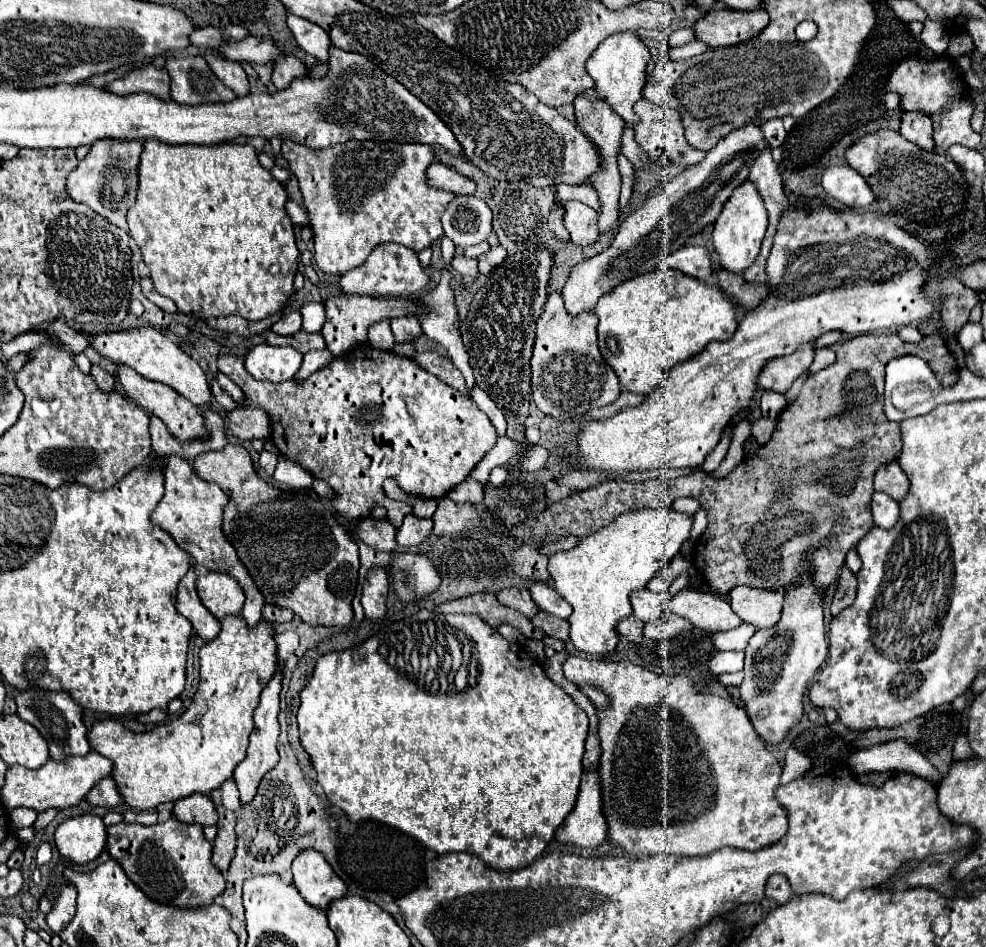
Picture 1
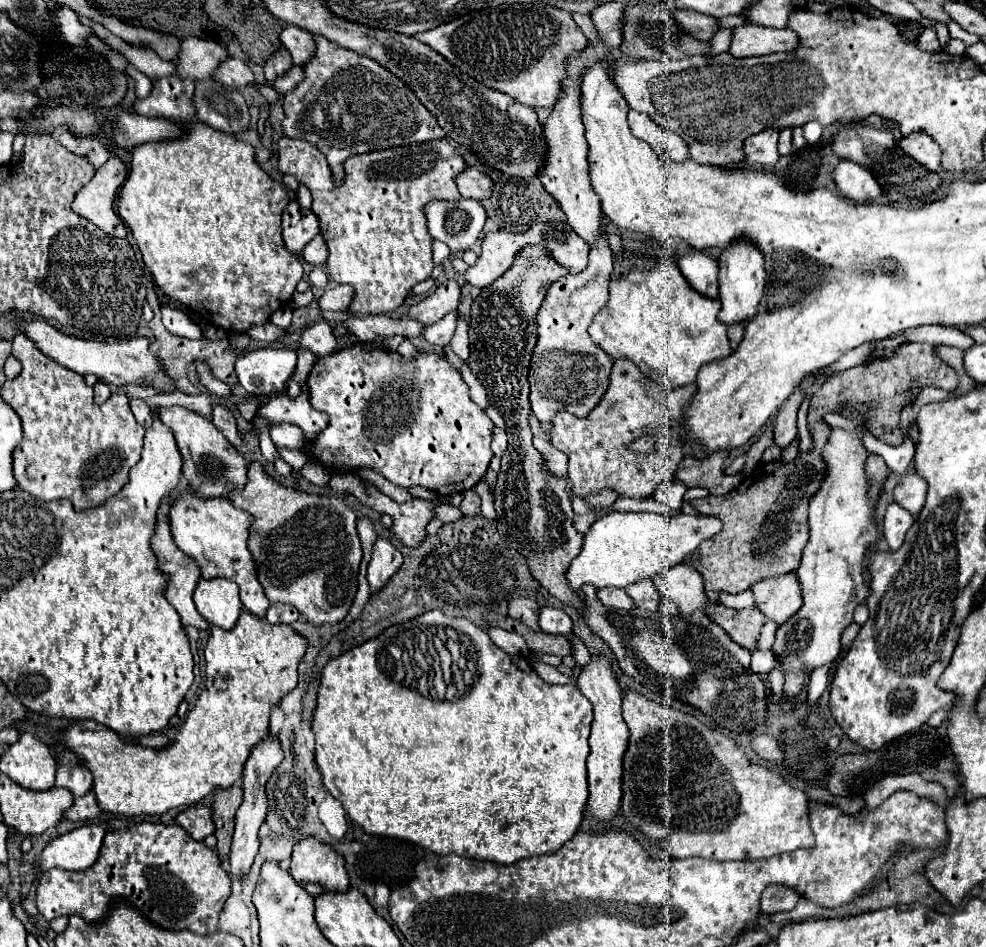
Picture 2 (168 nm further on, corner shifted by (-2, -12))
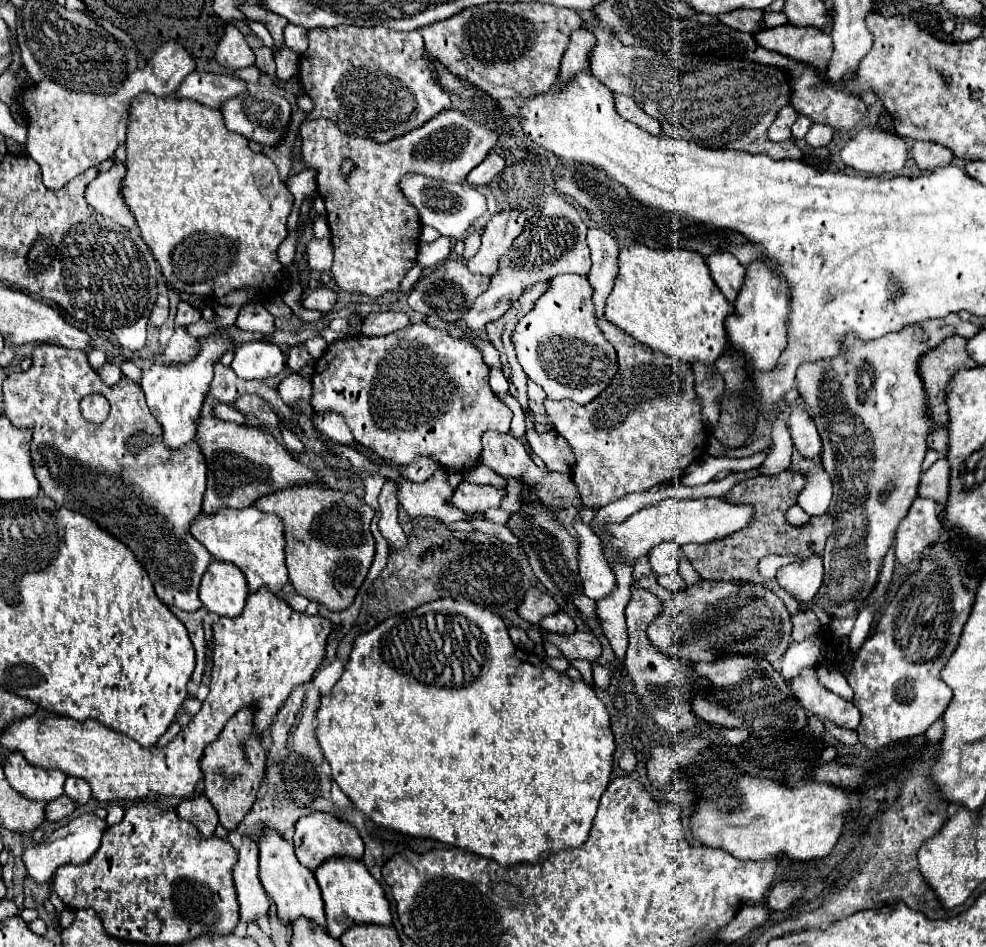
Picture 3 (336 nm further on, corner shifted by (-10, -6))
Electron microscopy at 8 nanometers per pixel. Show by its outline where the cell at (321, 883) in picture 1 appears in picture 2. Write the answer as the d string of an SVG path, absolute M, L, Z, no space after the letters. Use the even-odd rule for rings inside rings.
M313 836L295 844L289 870L295 882L301 884L311 896L319 896L325 890L345 892L349 888L345 858Z

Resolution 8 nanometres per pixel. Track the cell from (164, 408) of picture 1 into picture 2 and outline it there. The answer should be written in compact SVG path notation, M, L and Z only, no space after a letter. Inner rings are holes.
M181 406L161 408L159 416L161 422L167 424L175 434L175 440L183 454L183 476L187 478L189 488L197 496L227 498L229 492L243 488L243 484L247 482L247 468L251 462L235 446L231 446L229 440L225 440L225 436L213 426L211 420Z

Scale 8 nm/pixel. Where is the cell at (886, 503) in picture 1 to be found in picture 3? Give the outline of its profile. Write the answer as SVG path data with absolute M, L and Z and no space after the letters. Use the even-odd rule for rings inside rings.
M915 498L907 516L897 528L895 536L895 556L901 564L915 564L939 534L941 522L937 516L937 504L929 498Z

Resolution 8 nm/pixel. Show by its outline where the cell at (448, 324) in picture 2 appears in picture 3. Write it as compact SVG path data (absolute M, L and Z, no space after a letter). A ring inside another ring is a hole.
M557 192L549 194L541 206L533 206L527 212L527 230L515 240L515 246L503 258L499 274L491 278L487 292L475 298L471 310L461 318L469 328L485 328L489 320L495 320L511 306L515 298L519 298L521 290L533 286L535 282L543 282L555 278L565 272L589 274L591 258L587 246L587 226L581 220L579 212ZM557 262L557 264L555 264Z

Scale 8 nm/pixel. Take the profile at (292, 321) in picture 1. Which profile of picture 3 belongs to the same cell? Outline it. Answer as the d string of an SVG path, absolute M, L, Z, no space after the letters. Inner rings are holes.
M249 302L239 312L235 326L241 330L249 330L249 332L271 334L271 332L275 332L275 318L265 310L263 304Z

